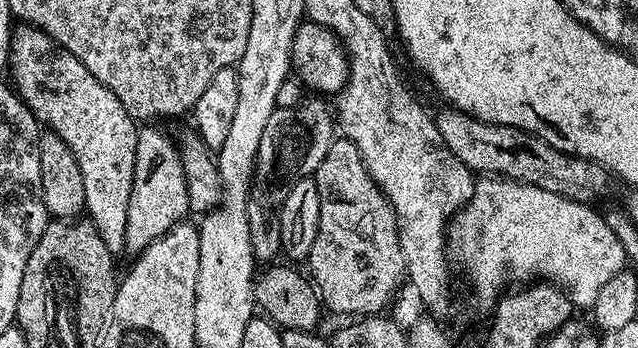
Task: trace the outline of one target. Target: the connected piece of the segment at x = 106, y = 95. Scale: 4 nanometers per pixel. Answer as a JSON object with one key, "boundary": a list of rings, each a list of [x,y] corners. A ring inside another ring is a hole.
{"boundary":[[[61,57],[61,61],[53,61],[53,89],[49,89],[49,97],[45,97],[45,89],[41,89],[41,93],[33,93],[33,97],[37,97],[37,101],[26,101],[25,106],[37,116],[38,122],[42,126],[48,127],[52,132],[57,133],[59,139],[63,139],[63,143],[67,143],[67,147],[71,147],[71,151],[79,163],[79,171],[83,171],[83,195],[85,196],[85,213],[88,220],[92,221],[93,226],[99,231],[103,243],[107,243],[110,253],[114,255],[124,254],[125,236],[127,235],[127,203],[131,199],[131,183],[135,175],[135,143],[137,142],[138,122],[127,115],[123,103],[119,103],[117,96],[103,83],[99,83],[99,79],[95,79],[95,75],[91,75],[91,71],[87,71],[87,67],[83,67],[83,63],[79,63],[79,59],[65,61],[65,57]]]}

